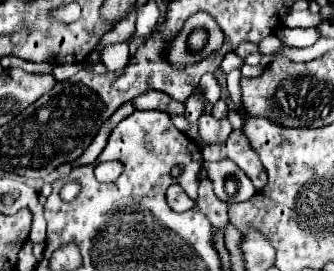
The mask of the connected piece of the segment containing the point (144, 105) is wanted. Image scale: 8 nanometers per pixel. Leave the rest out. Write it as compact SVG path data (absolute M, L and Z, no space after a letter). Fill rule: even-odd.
M148 90L148 94L140 94L140 98L134 98L134 106L140 110L162 110L168 114L184 112L182 102L176 102L174 98L168 98L168 94L160 94L156 90Z

